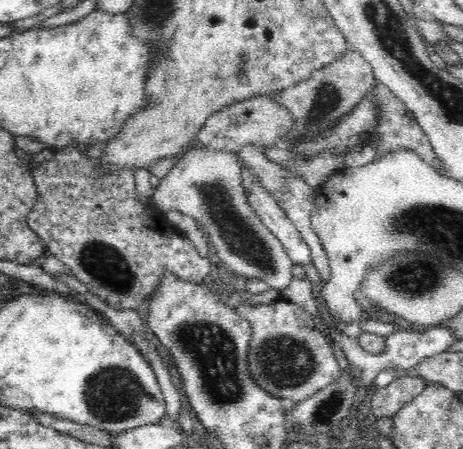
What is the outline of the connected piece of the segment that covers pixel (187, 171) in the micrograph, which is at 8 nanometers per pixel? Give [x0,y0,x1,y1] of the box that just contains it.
[153,144,294,290]

